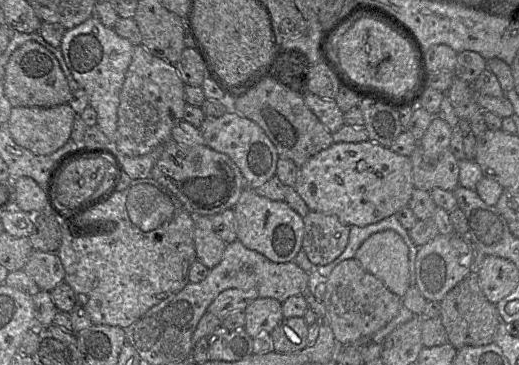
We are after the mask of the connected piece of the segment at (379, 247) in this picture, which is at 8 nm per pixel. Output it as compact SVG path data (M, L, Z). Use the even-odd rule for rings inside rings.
M396 231L372 234L358 248L354 259L403 298L410 287L409 248Z

